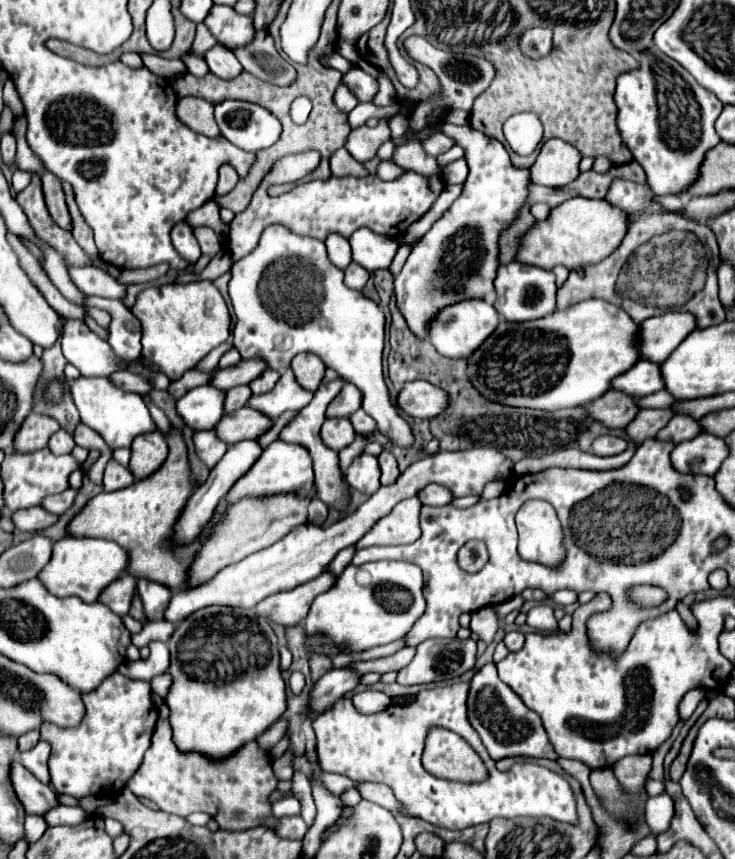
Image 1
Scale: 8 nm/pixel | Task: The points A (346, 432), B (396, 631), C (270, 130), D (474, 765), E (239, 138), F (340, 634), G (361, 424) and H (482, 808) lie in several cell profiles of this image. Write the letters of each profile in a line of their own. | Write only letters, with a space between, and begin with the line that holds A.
A
B F
C E
D
G
H

